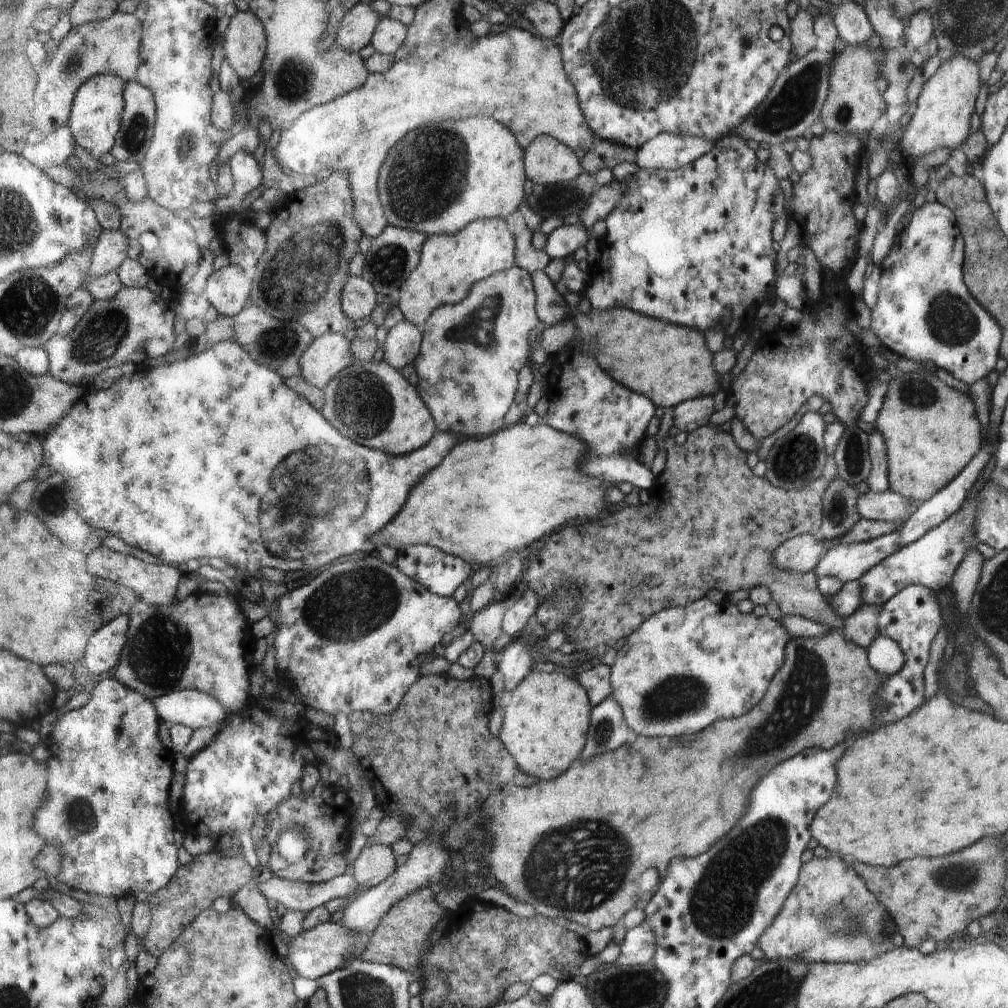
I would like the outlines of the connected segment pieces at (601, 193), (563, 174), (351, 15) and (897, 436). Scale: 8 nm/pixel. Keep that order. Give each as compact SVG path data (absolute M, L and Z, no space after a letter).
M612 180L604 186L596 188L589 205L579 215L585 229L591 231L597 220L605 218L621 203L627 186L622 181Z
M535 137L526 150L528 178L536 185L565 184L582 172L574 149L554 137Z
M358 2L346 11L337 32L336 42L351 53L358 53L371 43L380 20L382 16L374 11L372 2L369 4Z
M930 371L898 374L887 387L873 427L885 440L889 486L907 499L928 500L958 477L979 452L982 440L975 404Z

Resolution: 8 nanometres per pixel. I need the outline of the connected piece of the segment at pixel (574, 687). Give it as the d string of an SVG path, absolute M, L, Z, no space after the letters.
M532 671L519 682L518 688L507 694L500 740L511 751L515 761L520 762L519 768L522 768L527 775L530 774L535 780L544 781L558 778L580 756L587 742L586 732L590 732L588 728L588 718L591 718L590 703L584 687L578 684L577 680L572 680L572 677L564 676L563 672Z

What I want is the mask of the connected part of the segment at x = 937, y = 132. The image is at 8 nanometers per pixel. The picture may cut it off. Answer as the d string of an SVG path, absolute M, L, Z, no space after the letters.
M956 53L942 62L936 73L924 84L917 106L912 110L912 118L902 136L902 155L917 160L936 149L947 148L952 151L960 148L970 130L968 126L974 112L978 88L980 74L976 60Z

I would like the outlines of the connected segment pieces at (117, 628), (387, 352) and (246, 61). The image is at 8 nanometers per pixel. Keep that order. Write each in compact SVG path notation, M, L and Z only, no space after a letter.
M126 613L100 629L91 638L82 664L96 677L102 672L113 670L114 666L119 666L121 663L130 632L131 616Z
M399 321L389 330L382 345L384 361L401 371L401 368L412 364L422 352L422 340L421 327L410 321Z
M238 11L226 30L226 53L240 80L254 76L267 56L263 21L252 11Z

